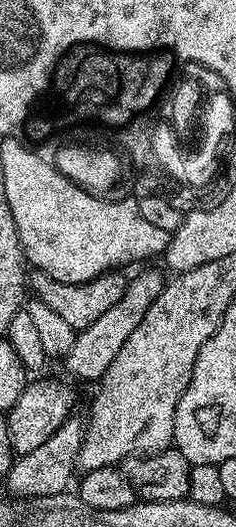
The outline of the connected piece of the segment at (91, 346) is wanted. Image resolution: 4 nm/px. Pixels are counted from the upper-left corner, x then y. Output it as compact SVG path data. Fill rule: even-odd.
M143 270L136 278L132 277L121 300L117 300L117 304L112 304L98 320L93 320L89 328L76 333L73 348L69 348L65 359L67 370L73 377L84 378L87 382L93 381L92 383L102 379L109 364L113 364L117 352L121 352L125 340L129 340L129 335L137 328L137 324L141 324L141 316L149 312L149 304L153 304L153 300L161 296L165 277L163 278L164 271L160 270Z

